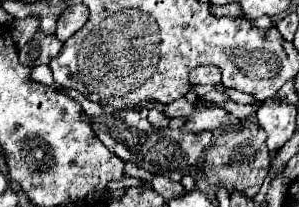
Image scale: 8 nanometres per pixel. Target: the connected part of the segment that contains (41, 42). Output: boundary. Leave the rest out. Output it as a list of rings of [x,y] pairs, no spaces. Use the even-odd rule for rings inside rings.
[[[36,33],[22,49],[20,49],[20,63],[26,67],[36,65],[48,65],[48,61],[58,55],[62,49],[62,43],[54,35],[42,35]]]

